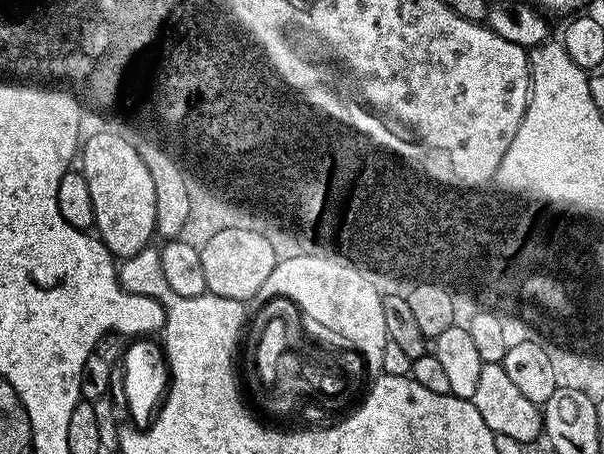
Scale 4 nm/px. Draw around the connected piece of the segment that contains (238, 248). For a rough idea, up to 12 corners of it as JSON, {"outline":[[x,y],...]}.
{"outline":[[247,228],[202,246],[207,291],[241,303],[268,280],[272,244]]}

